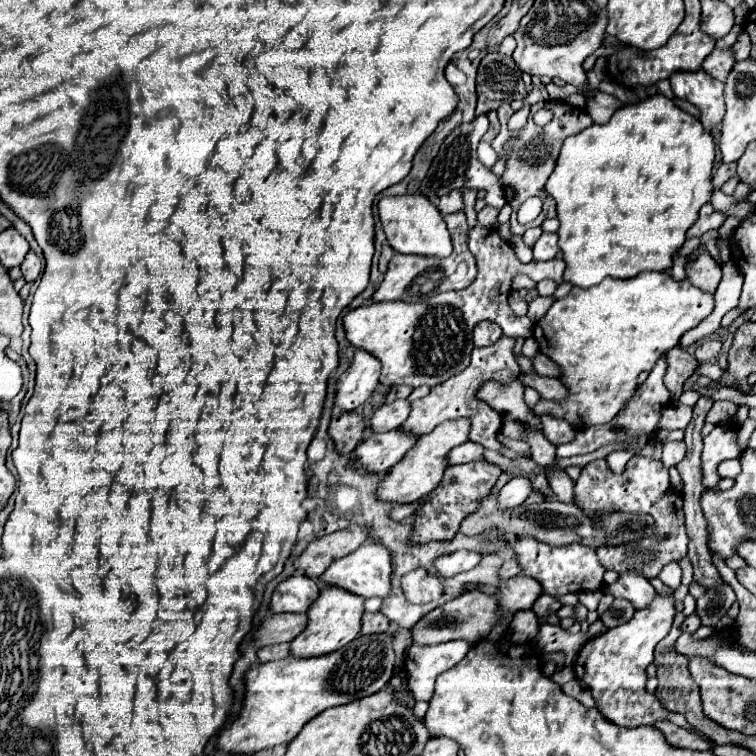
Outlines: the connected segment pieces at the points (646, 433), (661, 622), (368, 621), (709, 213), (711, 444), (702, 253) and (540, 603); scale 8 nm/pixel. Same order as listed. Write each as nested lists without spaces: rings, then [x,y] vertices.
[[[662,356],[656,364],[656,368],[650,372],[650,376],[646,378],[644,384],[638,386],[638,390],[634,392],[634,396],[628,400],[628,404],[606,424],[600,424],[600,426],[590,426],[590,428],[584,428],[584,430],[578,430],[574,440],[568,442],[568,444],[562,444],[558,446],[556,450],[556,456],[576,456],[576,454],[588,454],[588,452],[594,452],[598,448],[604,448],[612,442],[622,442],[628,446],[628,450],[632,450],[634,454],[640,452],[646,444],[648,444],[648,438],[652,436],[654,430],[658,430],[658,422],[662,418],[662,412],[670,406],[670,392],[668,388],[664,386],[662,382],[662,376],[666,372],[666,358]]]
[[[656,596],[656,600],[654,600],[648,608],[636,610],[634,618],[632,618],[630,622],[620,624],[620,626],[616,626],[616,628],[610,628],[606,634],[600,634],[600,636],[596,636],[596,638],[590,638],[590,640],[582,646],[582,650],[580,650],[580,654],[578,654],[574,672],[576,672],[576,676],[588,686],[588,690],[592,692],[592,696],[596,696],[596,708],[598,708],[608,720],[612,720],[614,724],[626,726],[626,728],[634,728],[634,726],[642,726],[642,724],[654,724],[656,720],[672,720],[677,726],[686,728],[691,732],[696,732],[708,739],[700,731],[690,726],[690,724],[684,720],[684,716],[666,710],[660,700],[658,700],[656,696],[648,694],[646,690],[646,668],[652,664],[652,654],[654,654],[656,644],[658,644],[662,638],[668,636],[668,632],[670,632],[670,628],[672,628],[674,614],[676,614],[676,610],[674,610],[674,600],[672,600],[672,598]]]
[[[366,612],[362,616],[362,634],[386,632],[388,626],[390,626],[390,620],[382,612]]]
[[[708,202],[708,204],[704,204],[702,208],[700,208],[700,216],[698,216],[698,220],[692,224],[692,228],[688,230],[688,234],[686,234],[686,238],[690,240],[690,238],[696,238],[696,236],[702,236],[704,232],[708,232],[708,230],[716,230],[716,228],[720,228],[722,226],[722,222],[724,222],[724,214],[718,214],[714,208],[712,208],[712,204]]]
[[[734,424],[730,430],[716,426],[704,438],[704,450],[702,450],[702,486],[704,488],[712,488],[718,484],[720,476],[718,476],[716,468],[722,460],[740,456],[740,450],[736,444],[736,432],[738,432],[738,428]]]
[[[698,248],[690,256],[690,260],[686,264],[686,274],[688,274],[688,280],[692,284],[698,284],[706,292],[714,292],[718,282],[720,282],[720,278],[722,278],[720,264],[702,248]]]
[[[542,594],[542,596],[534,602],[534,606],[532,606],[532,610],[534,610],[540,618],[548,618],[550,614],[556,614],[560,608],[562,608],[562,604],[560,604],[554,596],[548,596],[548,594]]]

